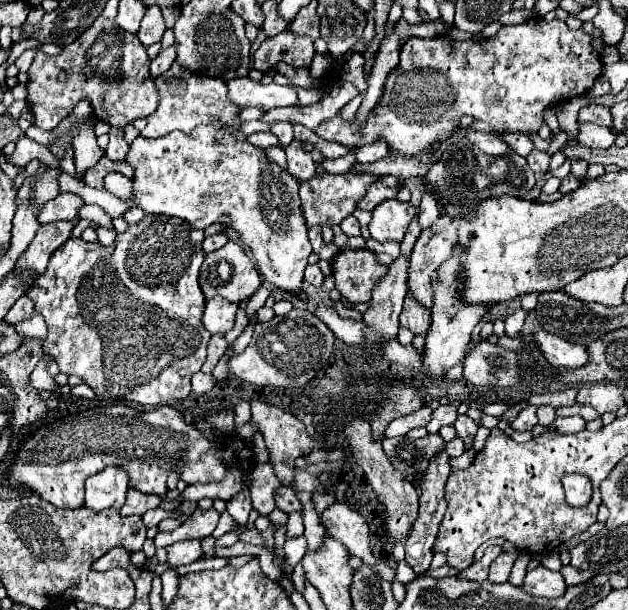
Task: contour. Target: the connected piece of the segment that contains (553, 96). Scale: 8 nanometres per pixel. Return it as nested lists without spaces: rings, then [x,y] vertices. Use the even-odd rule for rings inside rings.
[[[530,18],[518,26],[502,26],[496,36],[486,40],[448,40],[438,38],[408,38],[400,50],[398,66],[388,74],[384,94],[380,104],[376,104],[364,126],[360,126],[354,116],[352,122],[346,122],[340,112],[324,120],[316,134],[324,140],[344,144],[348,148],[360,148],[378,140],[388,144],[388,150],[398,156],[418,156],[436,144],[436,140],[446,138],[454,128],[460,126],[462,116],[472,116],[480,122],[486,122],[492,128],[492,134],[538,134],[542,126],[542,112],[554,102],[564,102],[574,96],[588,92],[594,80],[600,76],[602,62],[600,56],[590,46],[590,36],[584,30],[570,30],[566,22],[554,18],[546,22],[544,18]]]

